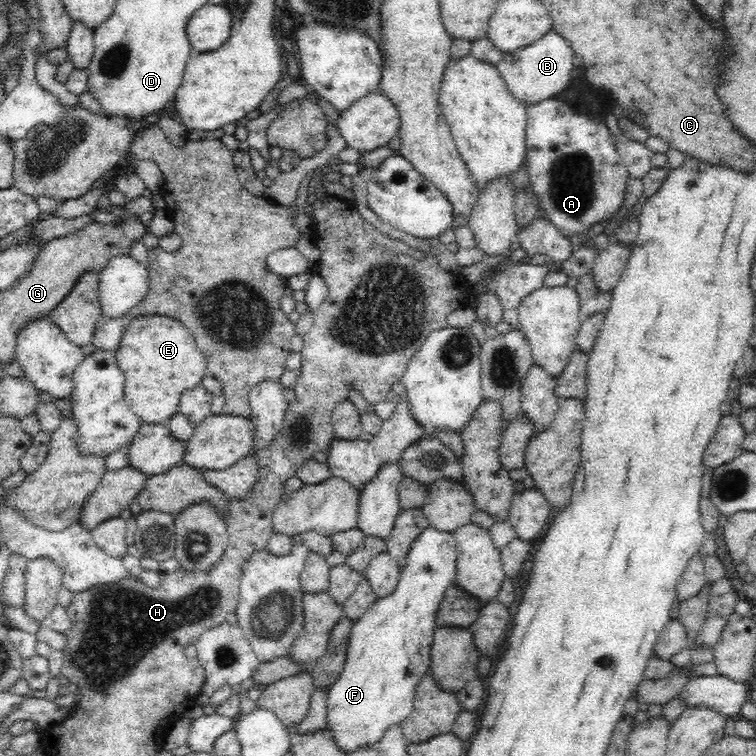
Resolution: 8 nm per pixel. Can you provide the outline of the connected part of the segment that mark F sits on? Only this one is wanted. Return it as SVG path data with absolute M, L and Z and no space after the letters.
M430 524L412 541L407 555L405 556L405 563L403 567L399 567L399 577L396 588L388 593L386 596L377 597L368 608L366 612L355 620L351 628L351 636L348 644L347 660L344 671L340 677L327 689L327 710L328 710L328 724L326 727L332 730L332 735L336 739L336 743L346 750L352 752L355 748L360 748L362 745L369 745L373 742L378 742L380 737L386 732L386 729L394 723L402 723L413 710L413 703L415 702L416 687L420 680L430 671L431 668L431 647L434 643L436 626L436 614L440 610L440 604L446 596L446 590L454 585L456 580L456 558L458 558L458 549L456 548L456 539L453 532L444 532L438 528L430 526Z

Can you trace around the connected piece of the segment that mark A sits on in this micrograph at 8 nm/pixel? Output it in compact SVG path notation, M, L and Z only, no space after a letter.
M545 98L534 104L527 104L526 162L530 173L530 185L533 195L538 199L541 214L546 215L560 235L570 238L586 234L596 223L610 218L624 200L628 174L624 162L616 147L616 137L608 123L594 113L582 113L572 110L564 100Z

